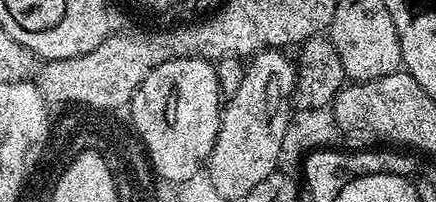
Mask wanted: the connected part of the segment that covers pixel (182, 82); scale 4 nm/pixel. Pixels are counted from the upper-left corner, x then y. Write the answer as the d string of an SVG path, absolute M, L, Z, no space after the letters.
M175 59L158 65L132 94L130 113L136 116L152 148L152 166L165 184L177 184L194 177L212 154L222 114L218 73L207 59Z

